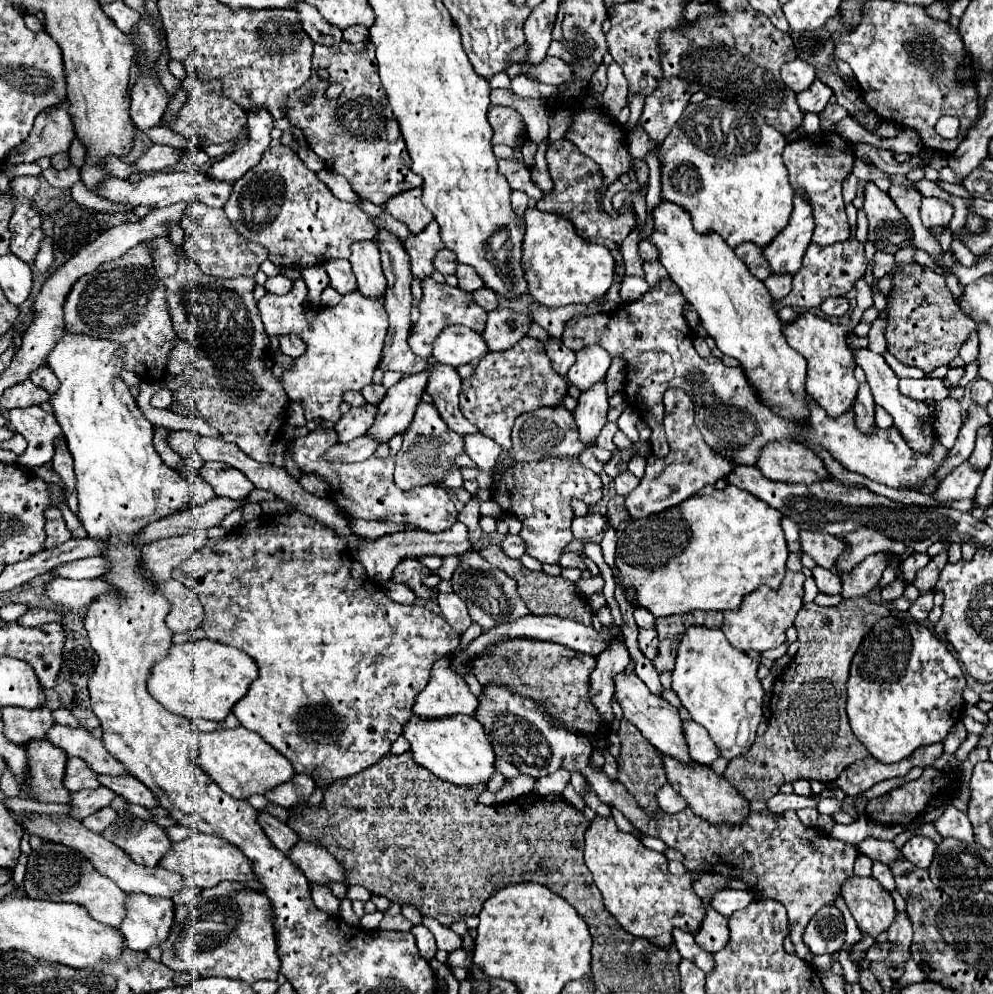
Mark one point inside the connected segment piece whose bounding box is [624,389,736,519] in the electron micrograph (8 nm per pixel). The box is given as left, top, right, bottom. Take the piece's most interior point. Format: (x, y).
(691, 464)

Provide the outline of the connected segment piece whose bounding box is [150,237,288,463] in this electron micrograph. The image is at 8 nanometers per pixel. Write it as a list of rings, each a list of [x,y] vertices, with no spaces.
[[[154,237],[150,243],[154,251],[154,269],[168,293],[168,309],[174,323],[174,331],[178,337],[188,341],[194,349],[194,361],[174,379],[166,381],[166,387],[176,393],[174,411],[182,415],[198,415],[214,429],[222,433],[226,441],[236,443],[246,455],[254,461],[268,461],[268,447],[280,437],[284,425],[284,411],[288,407],[288,397],[282,389],[282,383],[272,375],[272,365],[268,365],[268,335],[260,321],[260,313],[256,301],[252,297],[254,279],[238,277],[238,279],[218,279],[204,275],[198,265],[188,259],[184,261],[168,237]]]

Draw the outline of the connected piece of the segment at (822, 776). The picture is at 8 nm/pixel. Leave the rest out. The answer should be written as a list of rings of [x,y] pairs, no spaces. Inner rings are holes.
[[[856,597],[856,599],[840,601],[840,605],[836,605],[836,607],[818,607],[816,603],[804,603],[804,605],[802,605],[802,609],[798,611],[798,617],[794,619],[794,627],[796,627],[796,631],[798,631],[798,651],[796,651],[796,655],[792,657],[792,661],[788,663],[788,669],[782,669],[782,673],[780,673],[780,675],[776,677],[776,681],[774,681],[772,699],[770,699],[772,717],[768,719],[768,729],[766,729],[766,733],[764,733],[762,737],[756,737],[756,741],[752,743],[752,747],[748,749],[748,753],[744,753],[744,755],[740,755],[740,757],[734,757],[734,759],[728,763],[726,771],[724,771],[724,777],[726,777],[748,801],[768,801],[770,797],[774,797],[774,795],[780,791],[780,787],[782,787],[784,783],[794,783],[794,781],[798,781],[798,779],[808,779],[808,781],[816,779],[816,781],[820,781],[820,783],[832,783],[832,781],[838,779],[838,775],[840,775],[848,765],[852,765],[852,763],[856,763],[856,761],[860,761],[860,759],[870,757],[868,749],[854,737],[854,733],[852,733],[852,729],[850,729],[850,725],[848,725],[848,715],[846,715],[846,681],[848,681],[848,671],[850,671],[852,657],[854,657],[854,653],[856,653],[860,641],[864,639],[864,635],[866,635],[882,617],[888,617],[888,615],[892,615],[892,613],[890,613],[884,605],[872,603],[872,601],[868,601],[868,597]]]

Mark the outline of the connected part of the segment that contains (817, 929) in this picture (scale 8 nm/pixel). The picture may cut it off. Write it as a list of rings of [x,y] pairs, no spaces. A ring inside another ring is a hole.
[[[834,905],[822,907],[808,923],[804,933],[804,943],[812,953],[836,953],[844,945],[846,925],[842,911]]]

